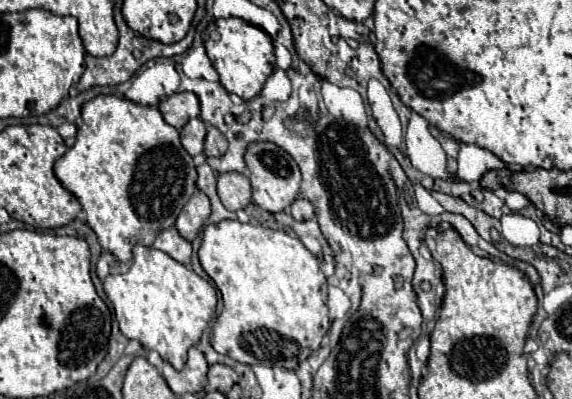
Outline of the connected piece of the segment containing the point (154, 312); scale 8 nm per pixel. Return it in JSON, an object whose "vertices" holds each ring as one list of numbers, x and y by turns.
{"vertices":[[135,245,129,271,107,275,103,289,115,307,121,333,127,339,137,339,147,349,155,349,175,369,185,365,189,347,199,343,217,307,217,293,209,281,201,279,191,267,175,261,165,251,147,245]]}

